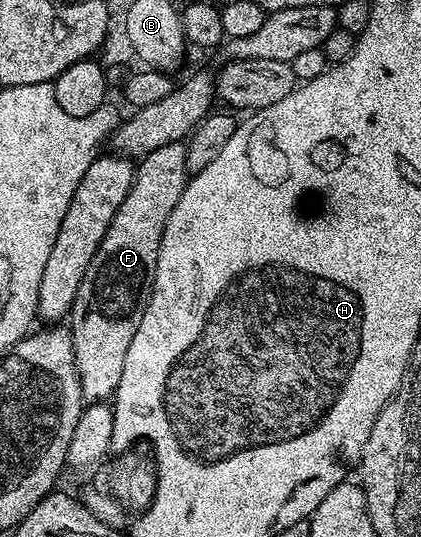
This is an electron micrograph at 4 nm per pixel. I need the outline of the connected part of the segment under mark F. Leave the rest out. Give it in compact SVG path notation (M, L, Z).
M174 142L138 159L129 196L121 200L117 216L113 216L105 236L101 236L101 244L97 244L97 252L93 252L93 260L89 260L89 268L85 268L85 280L77 288L77 300L73 300L69 315L73 356L84 403L107 402L121 384L125 355L129 344L133 344L133 336L137 336L141 316L151 298L161 236L169 212L177 208L177 200L181 200L181 192L187 186L186 155L186 145Z

